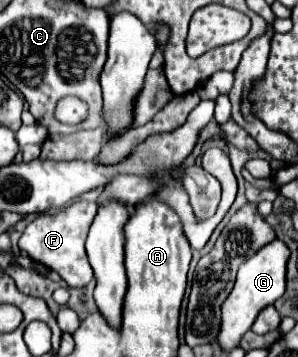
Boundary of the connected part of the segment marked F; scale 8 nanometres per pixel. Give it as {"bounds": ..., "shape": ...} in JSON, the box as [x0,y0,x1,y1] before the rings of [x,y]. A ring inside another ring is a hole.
{"bounds":[18,200,96,288],"shape":[[[76,200],[60,214],[38,214],[24,230],[18,246],[28,252],[28,256],[46,268],[58,272],[70,288],[84,288],[92,280],[92,268],[88,264],[88,256],[84,250],[84,240],[88,236],[88,228],[94,220],[96,204],[88,200]]]}

